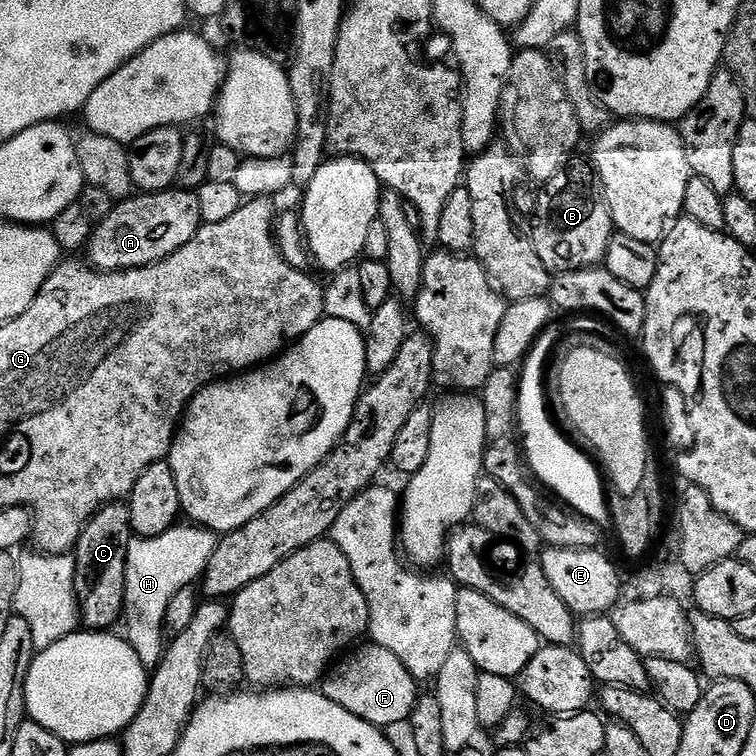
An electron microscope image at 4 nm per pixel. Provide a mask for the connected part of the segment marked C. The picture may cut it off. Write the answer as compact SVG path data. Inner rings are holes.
M127 503L107 504L86 522L74 549L76 561L76 600L79 623L93 632L108 632L124 615L126 552L134 533Z

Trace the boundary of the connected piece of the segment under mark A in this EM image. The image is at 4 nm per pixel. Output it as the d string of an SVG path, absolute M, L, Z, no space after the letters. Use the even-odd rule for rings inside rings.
M173 186L164 192L145 192L121 200L105 220L92 229L92 240L86 249L92 267L102 272L119 272L126 268L145 268L170 258L202 226L195 191Z

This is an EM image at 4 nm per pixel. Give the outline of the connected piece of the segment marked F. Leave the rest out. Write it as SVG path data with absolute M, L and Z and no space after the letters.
M373 644L366 646L355 649L346 663L339 661L321 681L320 691L336 705L376 727L386 730L394 724L403 725L419 700L419 683L390 650Z

